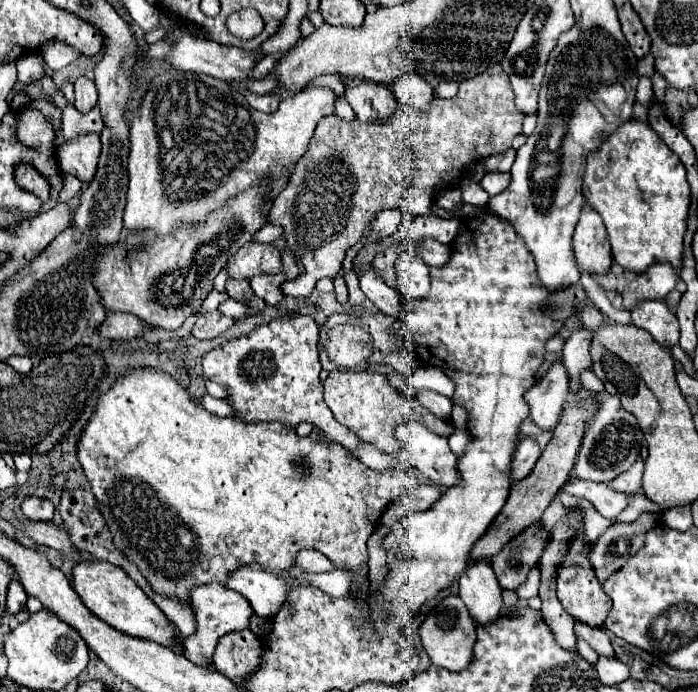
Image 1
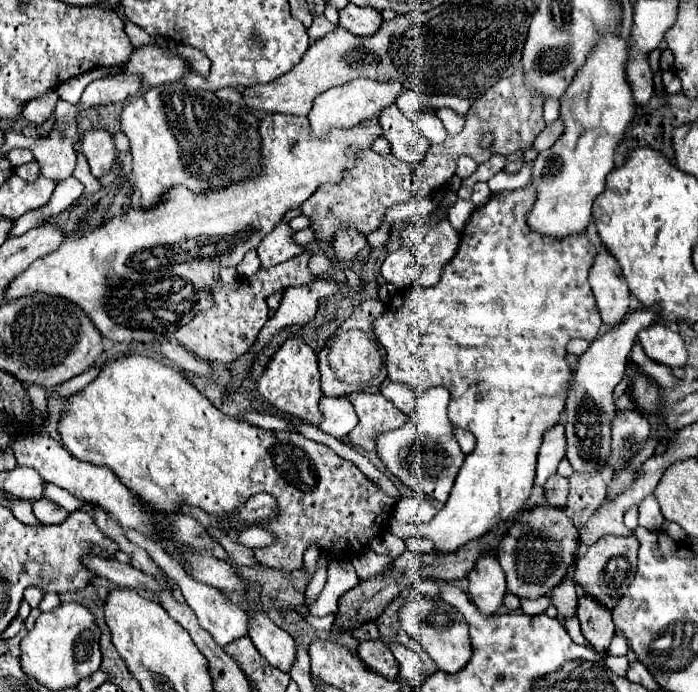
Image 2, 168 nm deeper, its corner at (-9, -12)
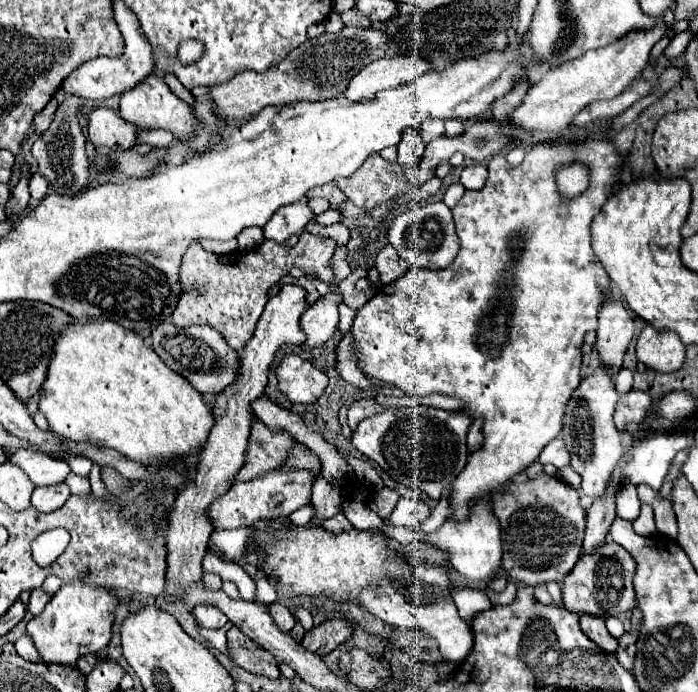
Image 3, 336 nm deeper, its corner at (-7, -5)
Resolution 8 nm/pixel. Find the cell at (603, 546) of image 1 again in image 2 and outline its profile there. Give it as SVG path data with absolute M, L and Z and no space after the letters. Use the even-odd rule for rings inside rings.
M633 534L629 536L603 536L595 544L587 548L587 552L575 562L575 572L573 572L573 582L575 586L583 588L585 596L591 596L605 608L613 610L617 602L623 598L627 586L631 584L631 578L635 576L635 566L637 566L637 548L639 542L635 540Z

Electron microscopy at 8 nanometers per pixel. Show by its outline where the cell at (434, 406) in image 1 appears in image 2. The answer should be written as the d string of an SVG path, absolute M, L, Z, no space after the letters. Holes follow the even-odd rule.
M455 428L455 436L457 436L457 440L459 440L461 450L463 450L465 454L471 454L473 448L475 448L475 436L473 436L471 432L463 430L463 428Z

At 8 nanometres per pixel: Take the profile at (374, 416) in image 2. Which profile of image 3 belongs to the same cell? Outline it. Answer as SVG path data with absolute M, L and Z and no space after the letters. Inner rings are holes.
M367 397L367 399L357 399L355 403L351 403L349 407L349 417L347 417L347 425L351 431L357 429L359 421L363 421L365 417L373 417L373 413L381 413L383 409L387 409L385 405L379 405L375 401L375 397Z

